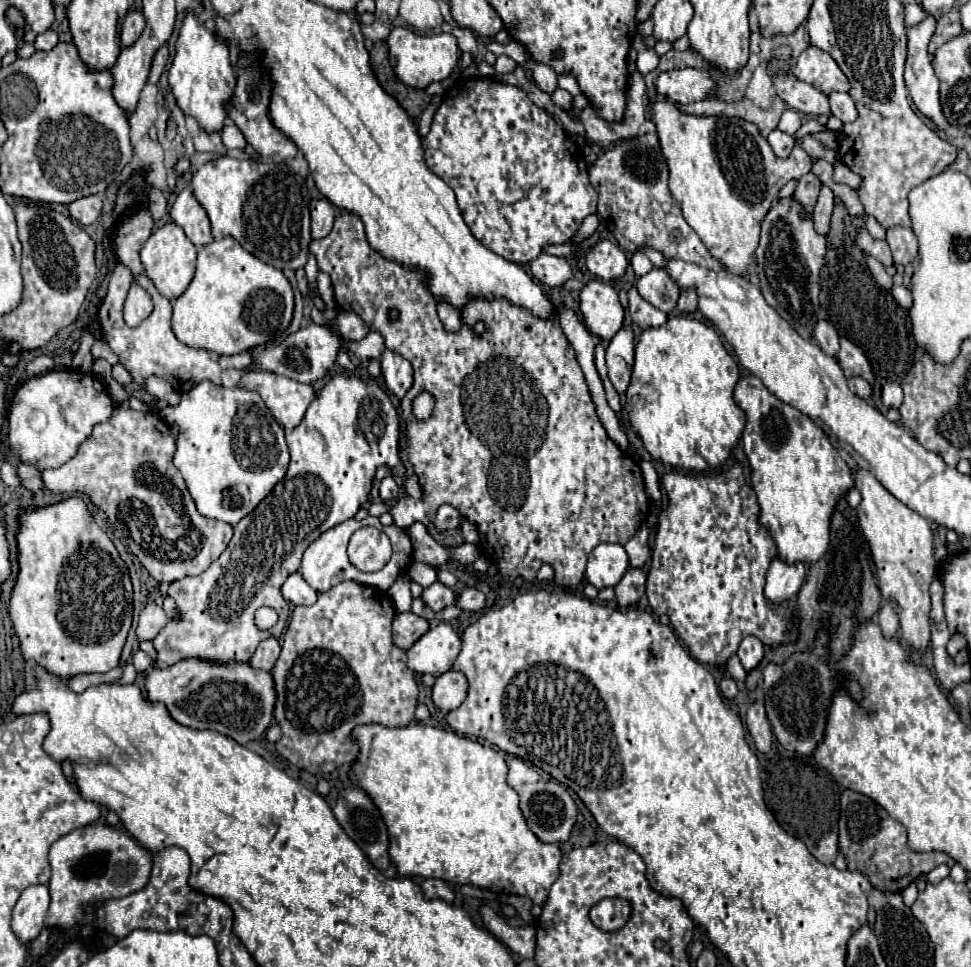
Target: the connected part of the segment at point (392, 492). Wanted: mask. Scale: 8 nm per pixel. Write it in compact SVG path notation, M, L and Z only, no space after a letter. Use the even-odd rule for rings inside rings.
M387 475L387 477L381 481L381 485L379 485L379 495L381 495L381 499L383 499L385 503L389 503L389 501L393 501L393 499L397 497L397 493L399 493L399 485L397 485L395 477L393 477L393 475Z

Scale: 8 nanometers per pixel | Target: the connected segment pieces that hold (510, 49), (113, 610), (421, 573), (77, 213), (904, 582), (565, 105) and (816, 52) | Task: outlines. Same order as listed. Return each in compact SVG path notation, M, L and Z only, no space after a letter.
M489 41L489 43L487 43L487 49L493 51L495 55L507 55L507 57L511 57L513 61L517 61L519 65L531 59L531 55L527 53L527 49L525 49L521 43L517 43L517 41L511 41L511 43L507 43L507 45L501 45L501 43L497 43L497 41Z
M73 495L53 505L25 509L19 515L19 531L15 539L19 575L11 593L9 615L21 641L23 659L45 665L45 669L65 679L81 673L105 673L117 667L133 617L133 587L125 561L119 557L119 551L107 533L93 519L87 503Z
M413 561L411 569L409 569L409 575L411 575L411 579L413 579L415 583L419 583L419 585L423 585L423 587L433 585L435 579L437 579L435 569L433 569L431 565L425 565L425 563L419 563L419 561Z
M89 195L69 203L69 213L71 213L71 219L79 221L81 225L91 225L99 219L101 207L103 207L101 199L97 195Z
M865 469L851 471L855 489L861 493L857 507L857 521L863 537L869 543L871 557L877 569L877 583L883 603L893 601L897 605L901 637L913 651L927 651L931 643L929 631L929 585L935 579L937 563L933 557L933 533L929 521L919 513L911 511L897 497L893 497L875 477Z
M555 89L553 93L551 93L551 99L553 99L553 103L555 105L559 105L561 109L565 109L565 111L571 111L573 109L573 95L569 95L565 89Z
M809 45L797 57L793 75L797 79L813 85L815 89L819 89L825 95L829 95L833 91L847 91L847 93L851 91L849 79L839 69L837 61L829 53L825 53L823 49L819 49L815 45Z

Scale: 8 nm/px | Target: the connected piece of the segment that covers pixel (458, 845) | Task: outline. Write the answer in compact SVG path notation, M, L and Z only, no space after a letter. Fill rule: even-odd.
M379 723L357 725L351 739L359 745L359 755L349 777L357 781L377 805L389 833L389 857L403 877L437 877L455 885L475 885L493 893L525 895L543 907L551 885L559 877L561 851L557 845L541 843L521 817L519 797L507 785L507 763L499 751L481 745L453 731L431 725L385 727Z

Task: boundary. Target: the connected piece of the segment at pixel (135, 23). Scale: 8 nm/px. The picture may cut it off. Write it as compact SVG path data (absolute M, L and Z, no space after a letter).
M129 11L125 21L123 21L123 27L121 27L121 45L123 47L129 47L133 45L139 35L143 33L145 29L145 17L141 11Z

